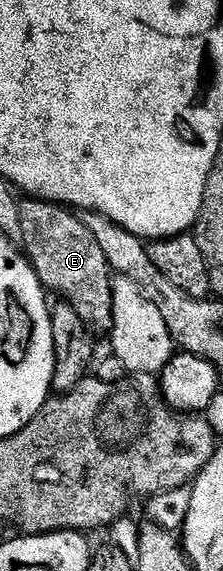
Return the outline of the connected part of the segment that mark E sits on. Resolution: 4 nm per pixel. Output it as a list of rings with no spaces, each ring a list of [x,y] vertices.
[[[40,198],[21,201],[20,215],[22,232],[19,241],[44,289],[53,295],[60,294],[56,296],[69,302],[78,316],[82,316],[89,330],[111,331],[114,316],[114,271],[106,260],[106,255],[102,253],[98,240],[94,240],[94,235],[90,233],[90,228],[86,228],[86,224],[82,224],[80,217],[71,209],[54,202],[43,202]]]

